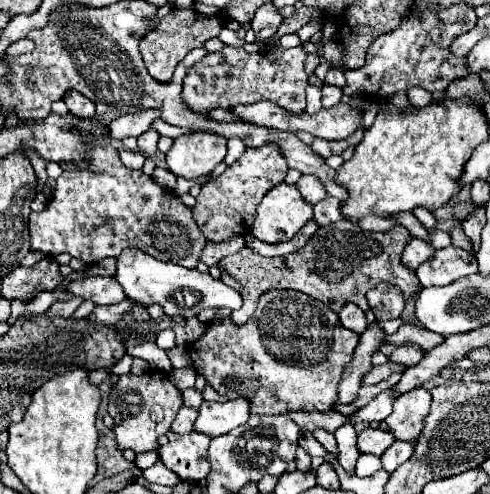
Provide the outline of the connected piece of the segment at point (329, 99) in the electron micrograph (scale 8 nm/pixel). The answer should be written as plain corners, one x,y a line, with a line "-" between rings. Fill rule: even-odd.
323,85
321,93
323,93
323,107
325,109
337,105
341,101
341,97
343,97
343,91
339,87
331,87
331,85

